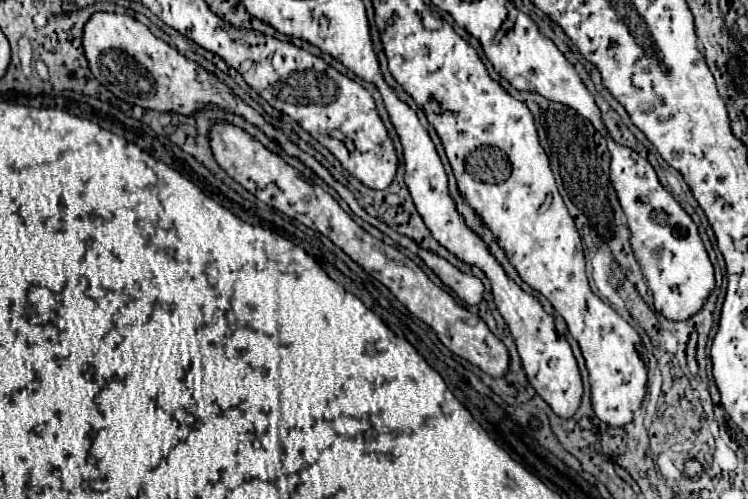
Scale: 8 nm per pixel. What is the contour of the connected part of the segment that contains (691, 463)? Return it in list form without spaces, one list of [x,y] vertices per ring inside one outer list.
[[[690,457],[690,459],[686,459],[686,463],[684,463],[684,473],[686,473],[688,479],[696,481],[696,479],[700,479],[700,475],[702,475],[702,465],[700,465],[694,457]]]

